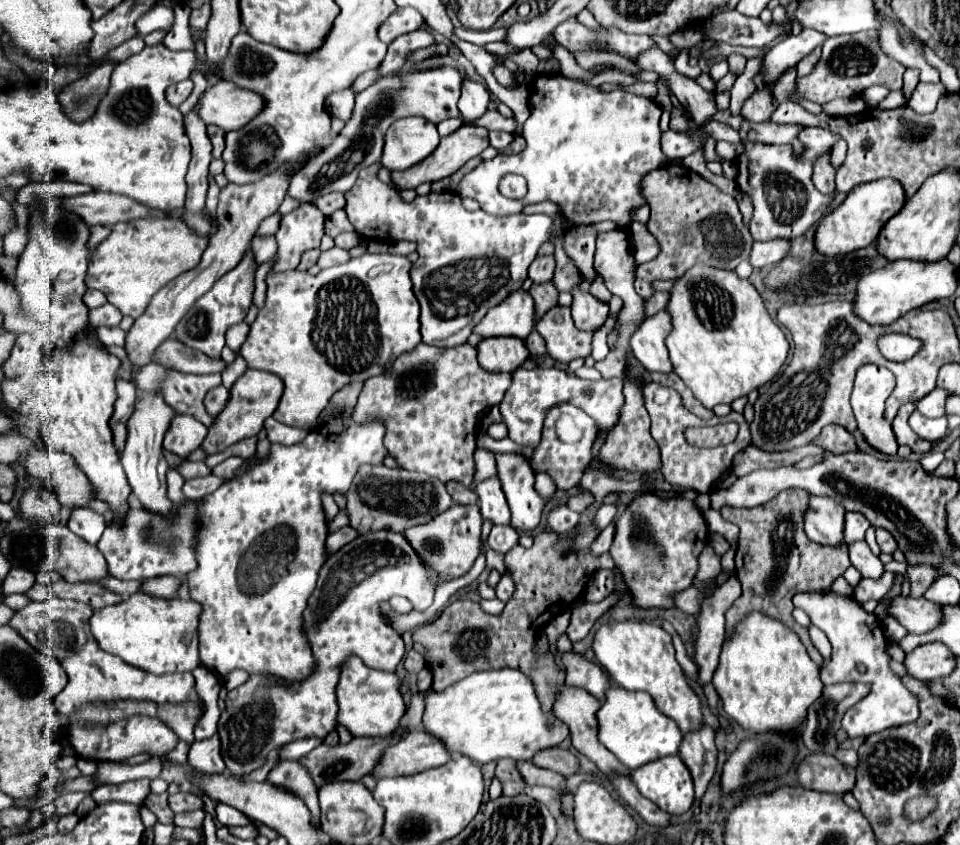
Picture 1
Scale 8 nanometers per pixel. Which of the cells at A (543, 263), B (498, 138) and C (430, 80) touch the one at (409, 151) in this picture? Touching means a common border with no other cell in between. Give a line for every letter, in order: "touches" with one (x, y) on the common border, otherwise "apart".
A: apart
B: apart
C: touches (388, 128)

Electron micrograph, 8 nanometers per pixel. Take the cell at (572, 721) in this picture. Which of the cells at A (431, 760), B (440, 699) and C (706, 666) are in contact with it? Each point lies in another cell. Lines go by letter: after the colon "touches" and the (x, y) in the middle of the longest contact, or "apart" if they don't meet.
A: apart
B: touches (562, 721)
C: apart

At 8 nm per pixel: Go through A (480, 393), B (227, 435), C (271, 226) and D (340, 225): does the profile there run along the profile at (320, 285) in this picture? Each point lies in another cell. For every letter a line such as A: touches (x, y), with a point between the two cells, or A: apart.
A: touches (391, 362)
B: touches (278, 377)
C: apart
D: apart

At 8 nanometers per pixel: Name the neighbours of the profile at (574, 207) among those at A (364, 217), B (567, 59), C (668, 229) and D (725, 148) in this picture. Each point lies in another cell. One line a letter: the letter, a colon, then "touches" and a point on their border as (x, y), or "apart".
A: touches (499, 214)
B: touches (566, 75)
C: touches (646, 175)
D: apart

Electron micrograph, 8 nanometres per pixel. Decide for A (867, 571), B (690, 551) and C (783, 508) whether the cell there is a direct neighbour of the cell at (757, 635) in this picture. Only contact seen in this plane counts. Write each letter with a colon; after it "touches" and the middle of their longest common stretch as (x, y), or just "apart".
A: apart
B: apart
C: touches (794, 633)

